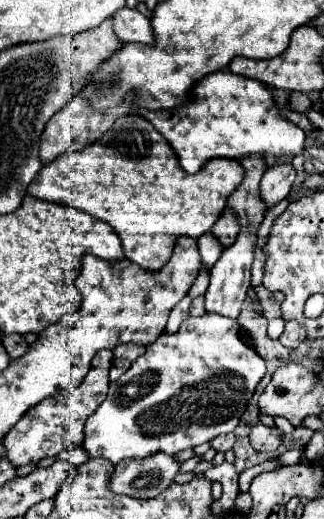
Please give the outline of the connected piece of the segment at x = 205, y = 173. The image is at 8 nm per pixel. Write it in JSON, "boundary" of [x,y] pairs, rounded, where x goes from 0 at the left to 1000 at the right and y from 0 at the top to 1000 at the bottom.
{"boundary":[[[404,222],[367,229],[367,252],[343,249],[293,276],[275,276],[262,287],[194,295],[157,314],[133,318],[114,341],[90,353],[83,376],[133,387],[207,391],[343,434],[361,445],[380,487],[398,503],[423,507],[454,522],[491,522],[522,503],[546,457],[577,453],[608,461],[627,449],[651,445],[664,422],[676,422],[682,407],[701,395],[701,380],[731,364],[744,345],[750,322],[725,306],[651,306],[602,337],[577,337],[552,322],[546,299],[540,291],[528,291],[528,279],[503,268],[503,260],[491,260],[454,229]]]}

